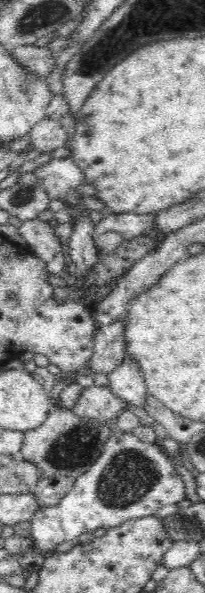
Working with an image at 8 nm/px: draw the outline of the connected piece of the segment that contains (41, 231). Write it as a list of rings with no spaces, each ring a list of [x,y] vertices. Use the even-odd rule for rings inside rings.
[[[37,218],[23,222],[18,233],[25,239],[30,251],[47,265],[50,275],[68,276],[67,252],[54,230],[55,227],[48,222]]]

